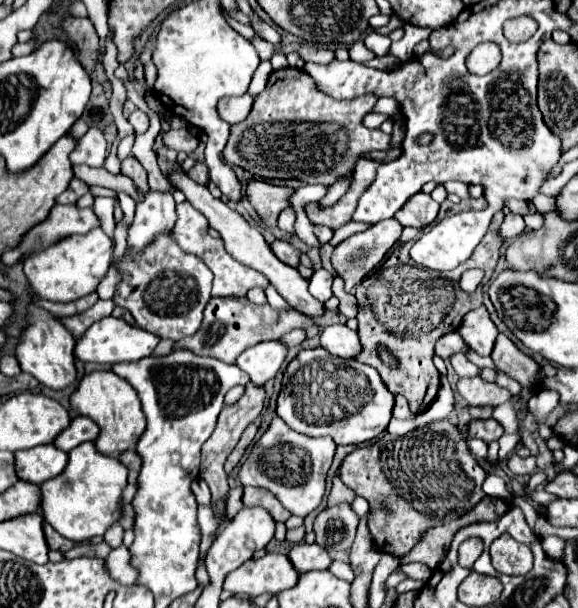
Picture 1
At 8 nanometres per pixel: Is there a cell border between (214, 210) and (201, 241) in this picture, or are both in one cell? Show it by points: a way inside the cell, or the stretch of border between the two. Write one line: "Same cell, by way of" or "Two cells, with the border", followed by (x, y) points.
Two cells, with the border (186, 201), (205, 215), (210, 227)

